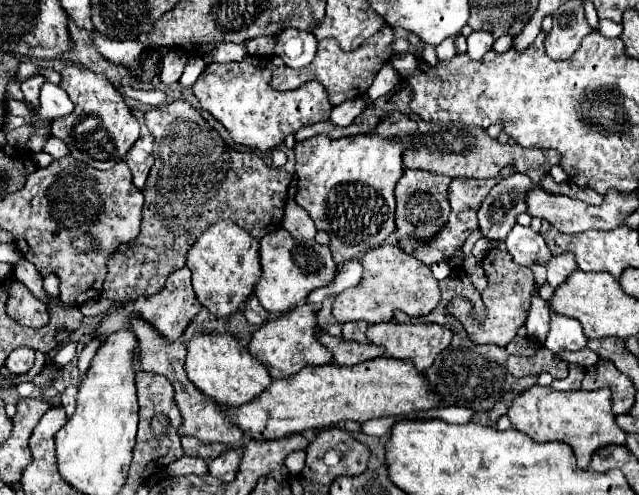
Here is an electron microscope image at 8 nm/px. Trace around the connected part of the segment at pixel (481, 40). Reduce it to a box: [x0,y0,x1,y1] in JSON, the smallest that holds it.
[468,32,494,60]

